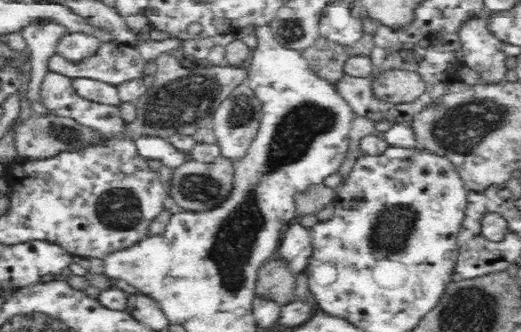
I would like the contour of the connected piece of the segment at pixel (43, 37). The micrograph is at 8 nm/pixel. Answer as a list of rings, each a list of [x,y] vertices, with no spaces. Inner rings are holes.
[[[41,23],[22,30],[31,55],[32,75],[26,93],[30,107],[41,103],[42,84],[47,76],[47,58],[58,52],[58,46],[68,36],[67,28],[55,23]]]

